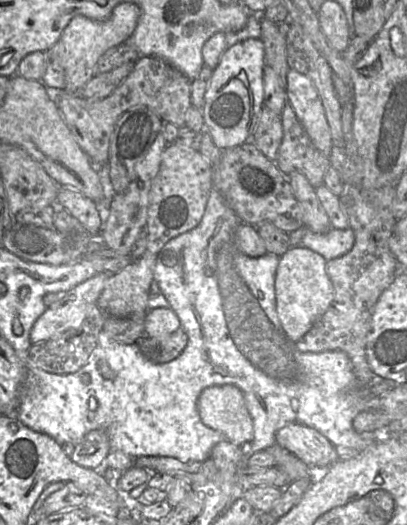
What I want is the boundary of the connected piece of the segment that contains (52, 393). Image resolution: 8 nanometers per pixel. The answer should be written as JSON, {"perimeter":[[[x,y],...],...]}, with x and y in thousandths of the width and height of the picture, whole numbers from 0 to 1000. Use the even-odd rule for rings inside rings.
{"perimeter":[[[521,358],[491,427],[469,440],[450,444],[413,459],[388,484],[376,522],[378,535],[386,539],[396,560],[415,575],[418,587],[437,602],[445,629],[452,630],[462,642],[459,659],[435,684],[410,693],[378,693],[351,678],[337,653],[319,657],[292,653],[270,644],[270,640],[251,627],[243,638],[241,659],[226,672],[224,682],[209,699],[209,707],[201,712],[177,712],[165,716],[120,712],[88,699],[76,686],[59,686],[64,690],[64,712],[52,737],[54,749],[49,749],[42,796],[69,815],[123,830],[147,848],[165,842],[189,848],[221,821],[253,817],[268,827],[273,861],[302,861],[312,869],[327,872],[349,869],[418,870],[432,872],[450,882],[469,884],[479,880],[499,880],[511,874],[526,850],[538,842],[555,838],[541,823],[509,813],[496,804],[484,777],[489,752],[501,741],[518,735],[575,733],[595,745],[609,785],[622,800],[622,838],[602,850],[592,850],[597,851],[602,872],[612,872],[617,867],[641,857],[654,857],[678,846],[681,821],[710,806],[737,806],[779,819],[823,850],[835,872],[885,865],[936,836],[958,834],[951,830],[951,817],[934,823],[882,825],[867,815],[870,796],[887,785],[931,777],[936,756],[914,750],[907,737],[887,739],[875,731],[862,688],[848,670],[742,670],[732,667],[727,655],[705,642],[690,621],[678,590],[676,526],[688,490],[656,482],[636,491],[617,491],[597,484],[582,472],[577,463],[577,442],[592,425],[595,421],[555,389],[536,362]],[[251,686],[258,686],[278,707],[278,722],[258,722],[251,716],[243,701]]]}

